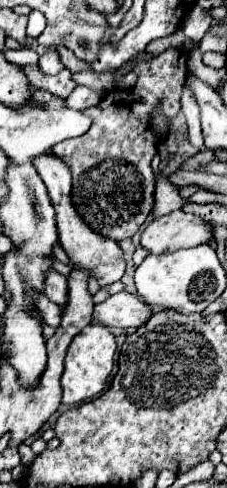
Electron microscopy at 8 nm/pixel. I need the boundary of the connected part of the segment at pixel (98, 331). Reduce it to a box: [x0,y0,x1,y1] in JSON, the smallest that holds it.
[61,323,115,405]

